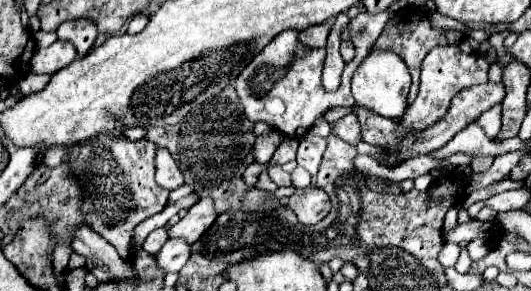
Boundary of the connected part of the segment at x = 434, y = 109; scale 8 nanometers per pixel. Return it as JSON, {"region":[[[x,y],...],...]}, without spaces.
{"region":[[[440,44],[428,52],[428,56],[422,62],[422,76],[420,76],[420,90],[412,106],[408,106],[408,114],[404,114],[402,126],[422,130],[424,126],[430,126],[432,122],[440,120],[450,106],[450,100],[464,88],[470,88],[474,84],[486,84],[488,82],[488,68],[490,62],[482,52],[462,52],[460,44]]]}

